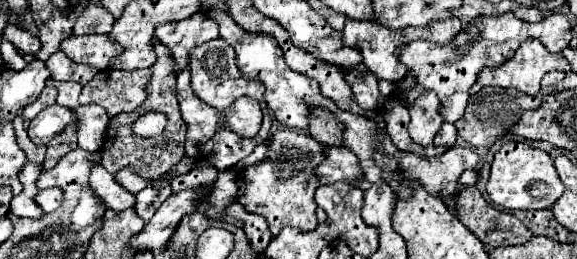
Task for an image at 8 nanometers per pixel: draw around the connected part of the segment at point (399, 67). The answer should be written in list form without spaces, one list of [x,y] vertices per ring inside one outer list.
[[[347,19],[343,29],[343,43],[355,47],[363,55],[363,63],[371,73],[385,81],[399,81],[405,77],[405,65],[395,59],[395,49],[407,43],[407,29],[387,29],[375,21]]]

